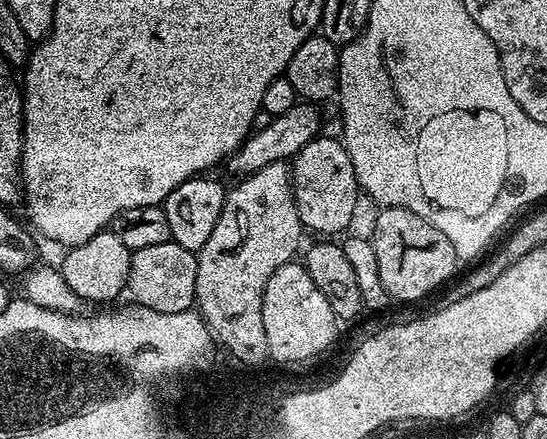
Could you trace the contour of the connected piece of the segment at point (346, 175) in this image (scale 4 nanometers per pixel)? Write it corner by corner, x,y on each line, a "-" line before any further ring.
317,135
313,141
306,143
302,151
298,151
290,161
290,172
292,175
292,194
298,207
301,226
305,230
313,229
316,235
336,235
343,234
348,224
352,221
352,216
356,213
356,200
362,197
362,190
354,175
354,163
350,163
350,155
346,155
343,140
332,137

